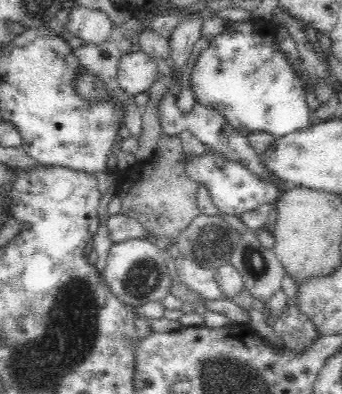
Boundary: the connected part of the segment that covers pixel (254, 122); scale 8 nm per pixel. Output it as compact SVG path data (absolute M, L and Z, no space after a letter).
M252 21L228 24L226 29L201 51L191 73L190 84L194 90L195 100L217 108L243 135L246 135L246 132L268 132L278 138L310 125L312 112L306 102L304 80L296 75L284 54L274 50L272 44L272 36L268 36L260 24L256 26Z

